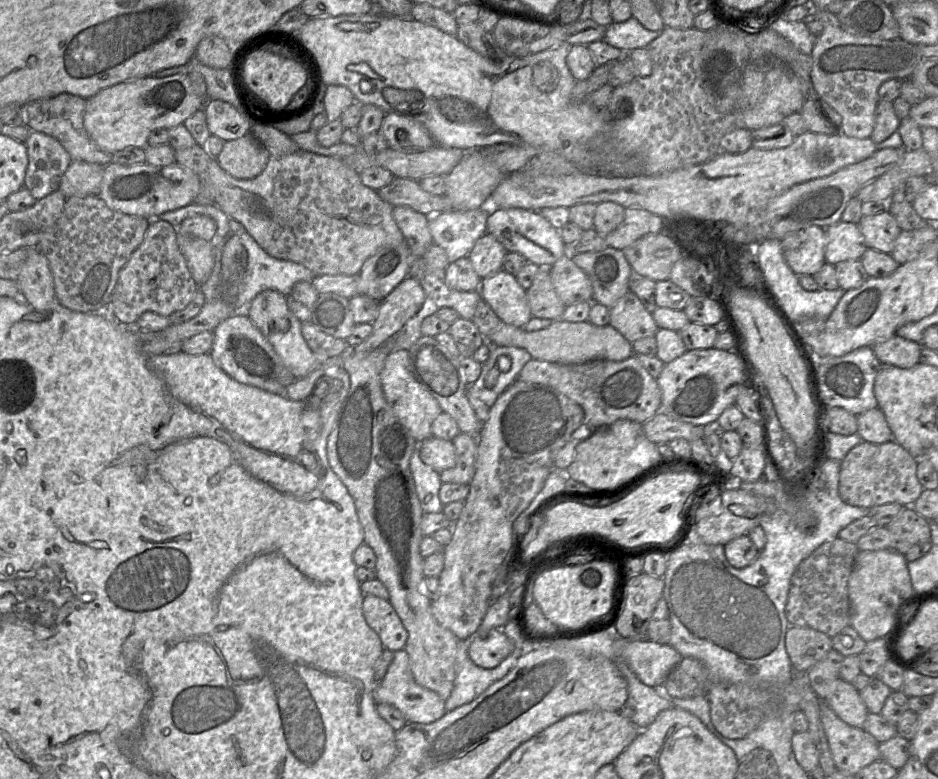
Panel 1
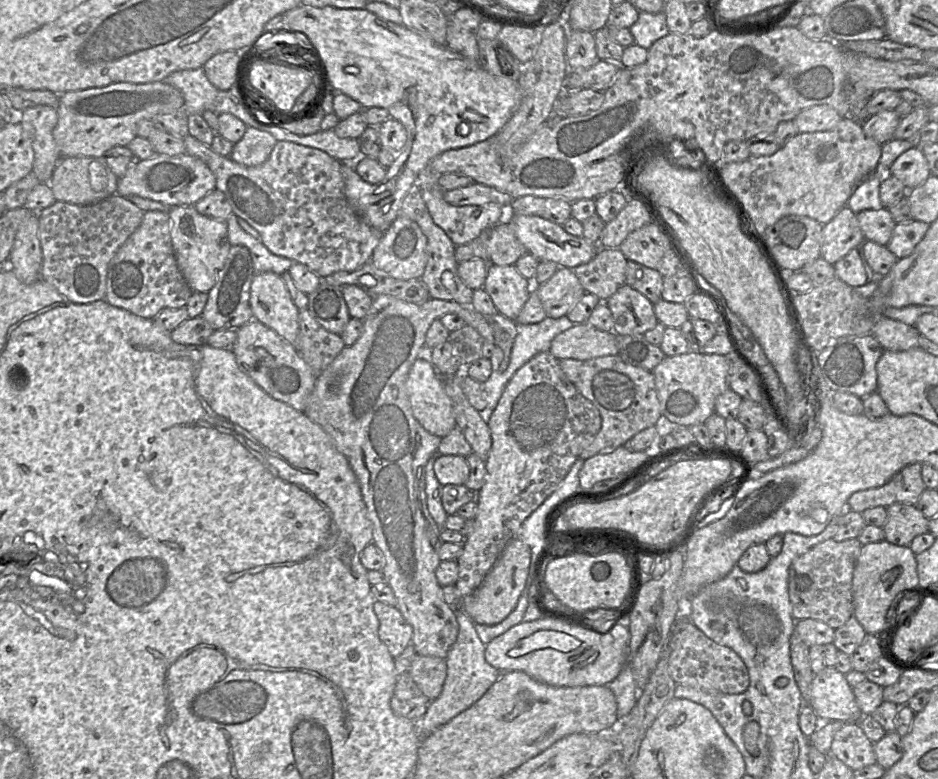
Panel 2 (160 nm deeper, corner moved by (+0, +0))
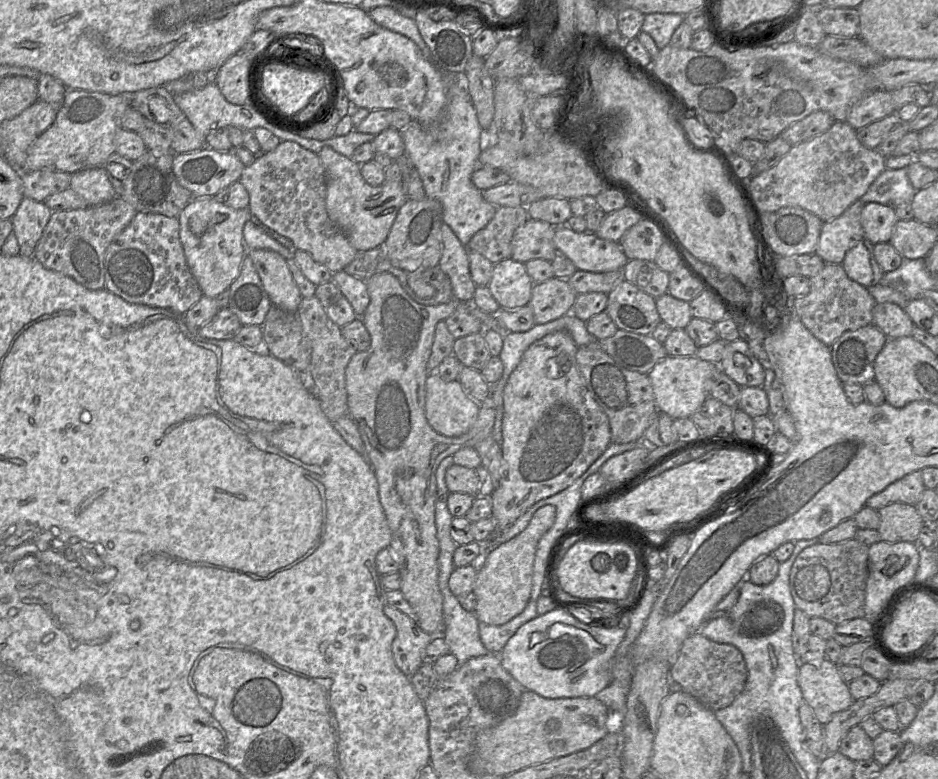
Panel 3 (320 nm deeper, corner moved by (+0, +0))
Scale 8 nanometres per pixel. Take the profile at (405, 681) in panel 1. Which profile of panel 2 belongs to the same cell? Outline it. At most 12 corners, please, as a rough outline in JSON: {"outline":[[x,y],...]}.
{"outline":[[415,655],[408,675],[431,702],[447,675],[445,659]]}

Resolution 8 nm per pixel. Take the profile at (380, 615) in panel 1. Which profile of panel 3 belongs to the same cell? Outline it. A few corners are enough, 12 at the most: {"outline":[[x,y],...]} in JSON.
{"outline":[[385,605],[396,628],[394,662],[409,678],[422,665],[434,636],[414,620]]}

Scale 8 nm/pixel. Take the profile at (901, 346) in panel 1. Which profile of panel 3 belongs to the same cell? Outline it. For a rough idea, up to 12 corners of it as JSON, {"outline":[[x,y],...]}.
{"outline":[[876,303],[873,324],[888,339],[912,336],[914,323],[894,303]]}

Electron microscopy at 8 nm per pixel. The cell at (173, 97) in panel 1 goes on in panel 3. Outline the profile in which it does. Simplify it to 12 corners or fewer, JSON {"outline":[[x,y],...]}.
{"outline":[[69,89],[21,171],[104,166],[130,95]]}

